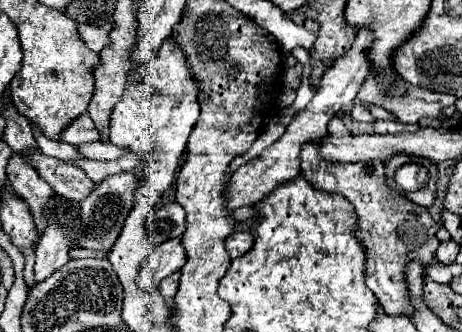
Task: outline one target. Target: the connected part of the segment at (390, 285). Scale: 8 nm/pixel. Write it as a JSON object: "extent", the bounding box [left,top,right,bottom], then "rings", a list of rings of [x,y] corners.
{"extent":[301,142,439,316],"rings":[[[309,142],[301,150],[301,174],[313,188],[341,194],[353,204],[357,216],[355,234],[359,236],[367,256],[365,284],[371,288],[371,292],[375,292],[385,312],[393,316],[409,316],[413,308],[409,304],[409,294],[405,292],[407,284],[403,278],[403,268],[413,258],[419,258],[427,266],[439,246],[435,236],[439,226],[431,220],[427,208],[413,204],[405,194],[387,186],[381,160],[369,160],[361,164],[331,164],[319,158],[319,142]]]}

